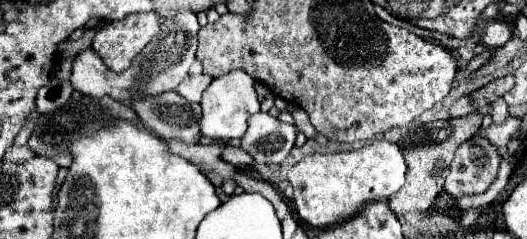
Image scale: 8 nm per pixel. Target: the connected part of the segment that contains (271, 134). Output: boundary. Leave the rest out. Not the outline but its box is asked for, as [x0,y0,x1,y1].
[241,113,297,163]

